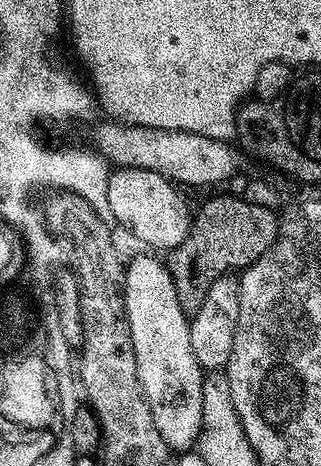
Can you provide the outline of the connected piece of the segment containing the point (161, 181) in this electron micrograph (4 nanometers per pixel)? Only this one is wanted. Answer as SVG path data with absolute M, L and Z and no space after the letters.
M121 167L113 170L109 174L106 184L106 207L112 210L112 215L128 231L133 231L142 242L145 248L156 249L152 247L161 247L164 253L178 246L180 242L187 237L188 232L192 230L193 216L188 215L188 203L179 195L177 184L167 179L164 175L159 175L153 171L147 171L141 167Z

